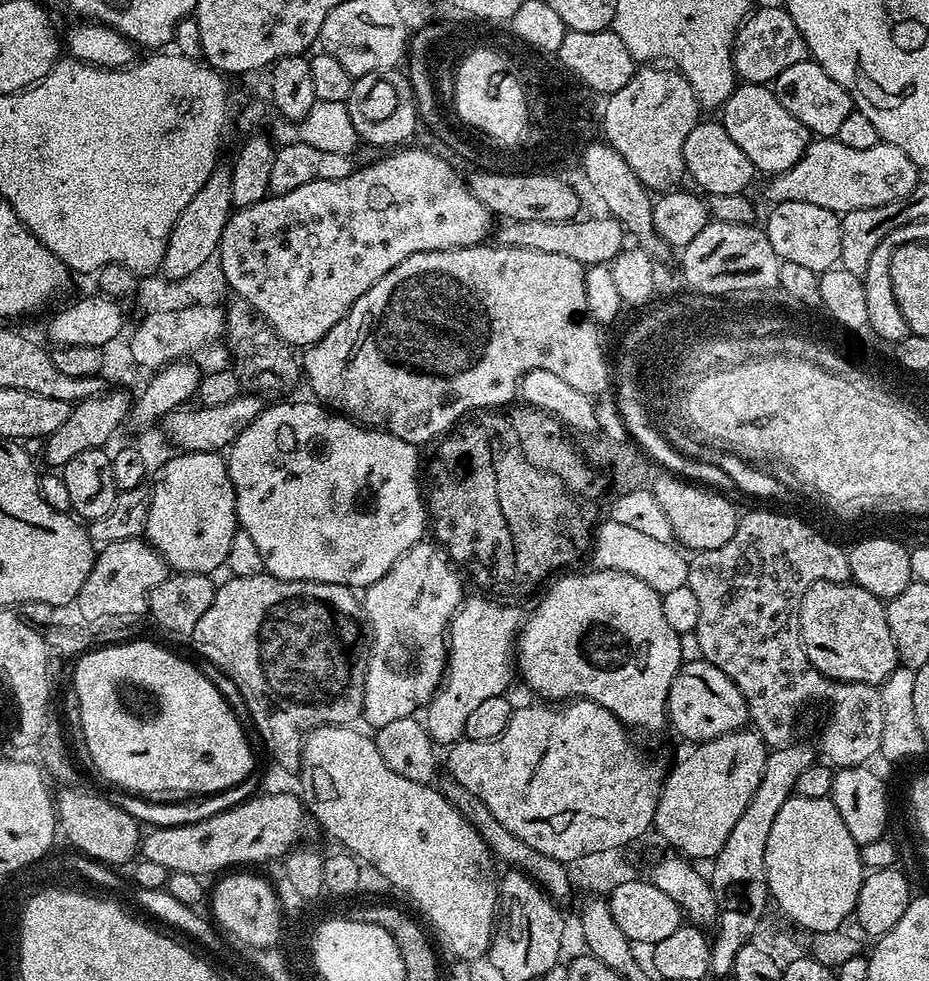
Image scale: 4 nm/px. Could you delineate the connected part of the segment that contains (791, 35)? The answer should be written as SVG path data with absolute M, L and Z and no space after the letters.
M783 6L749 11L732 43L732 65L736 67L737 77L746 84L768 84L775 81L782 70L794 66L794 62L809 59L809 56L806 38L802 38L798 26L794 26L794 18L790 18L788 9Z

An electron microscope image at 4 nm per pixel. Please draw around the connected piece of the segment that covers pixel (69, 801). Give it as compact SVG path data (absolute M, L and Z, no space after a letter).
M72 786L65 787L61 796L54 800L59 831L73 844L77 853L84 853L109 866L131 865L137 859L142 839L142 828L138 821L114 805L107 795L95 796L92 792L75 792Z

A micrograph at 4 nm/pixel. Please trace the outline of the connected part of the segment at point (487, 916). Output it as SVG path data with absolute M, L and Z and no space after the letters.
M327 724L304 737L298 769L298 792L305 809L315 823L317 820L340 843L337 845L343 846L367 867L369 864L394 887L401 888L420 907L419 915L432 923L431 931L440 935L441 942L458 959L473 962L487 957L492 929L498 919L498 880L495 875L492 877L492 852L478 830L465 820L436 786L410 782L410 778L394 774L394 770L386 766L382 754L378 754L375 739L354 729L343 724Z

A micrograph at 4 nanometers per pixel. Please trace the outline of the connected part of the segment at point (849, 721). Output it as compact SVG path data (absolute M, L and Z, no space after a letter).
M748 512L739 517L734 530L734 538L730 538L730 542L726 542L726 546L718 546L714 550L706 550L705 552L697 552L689 559L688 562L688 582L686 587L694 590L694 594L698 598L698 626L696 633L698 634L698 646L702 646L702 654L704 659L708 660L714 666L718 666L718 670L722 670L722 674L726 674L726 678L730 678L730 682L734 682L734 686L738 686L738 690L742 690L742 694L748 703L748 719L751 727L756 733L764 739L764 743L769 749L785 748L788 744L793 743L796 732L796 719L800 716L800 711L807 704L812 704L815 700L821 700L822 703L828 704L828 721L824 724L824 729L820 732L820 748L824 751L823 759L827 761L833 769L842 768L859 768L869 763L868 759L879 753L882 746L882 726L885 723L885 713L882 706L882 694L879 687L875 684L845 684L829 680L827 676L823 676L820 680L816 680L816 676L820 673L815 666L808 661L808 655L804 649L804 639L800 633L800 603L806 594L806 590L810 590L810 586L814 586L814 582L819 580L829 580L830 582L845 583L850 577L850 562L848 561L848 553L839 543L829 540L827 535L816 528L812 529L810 525L803 524L796 516L783 516L780 512Z

